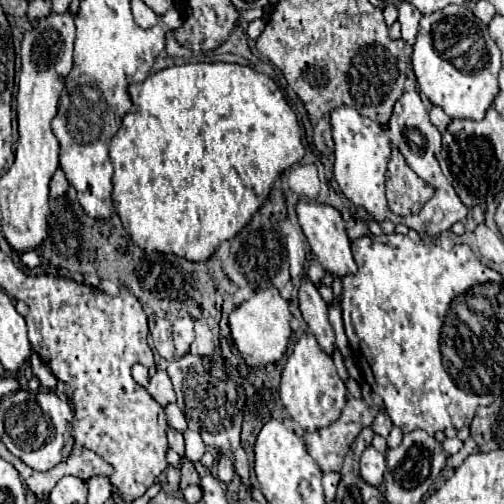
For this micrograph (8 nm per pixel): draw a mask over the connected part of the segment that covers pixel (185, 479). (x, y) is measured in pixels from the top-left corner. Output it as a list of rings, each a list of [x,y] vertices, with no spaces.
[[[183,460],[183,464],[181,464],[181,490],[185,490],[187,486],[191,486],[191,484],[199,484],[199,472],[195,470],[195,466],[189,462],[189,460]]]

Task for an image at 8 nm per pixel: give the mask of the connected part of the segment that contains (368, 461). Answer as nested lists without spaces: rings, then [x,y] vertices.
[[[367,446],[365,452],[361,454],[361,476],[373,484],[373,486],[379,486],[383,482],[383,472],[387,468],[387,462],[385,462],[385,456],[375,450],[375,446]]]

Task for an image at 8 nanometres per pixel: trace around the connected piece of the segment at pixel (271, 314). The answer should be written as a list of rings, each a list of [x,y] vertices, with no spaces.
[[[271,286],[265,290],[259,290],[253,298],[243,302],[229,314],[229,328],[231,328],[233,340],[239,348],[239,352],[243,354],[245,362],[253,368],[263,368],[285,356],[289,338],[291,338],[289,322],[291,322],[289,302],[285,298],[281,298],[277,288],[271,288]]]

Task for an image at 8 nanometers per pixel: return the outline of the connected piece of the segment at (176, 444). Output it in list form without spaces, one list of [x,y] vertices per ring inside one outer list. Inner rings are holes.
[[[171,427],[167,432],[169,448],[176,451],[179,455],[185,455],[183,434]]]

